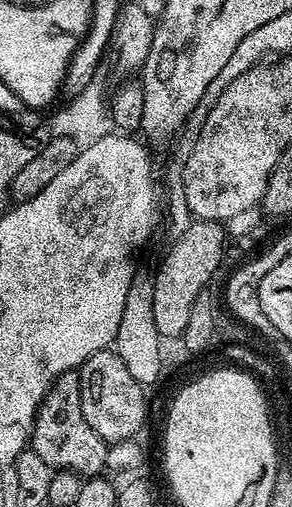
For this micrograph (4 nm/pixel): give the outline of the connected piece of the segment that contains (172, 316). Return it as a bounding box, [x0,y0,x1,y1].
[153,219,226,340]

